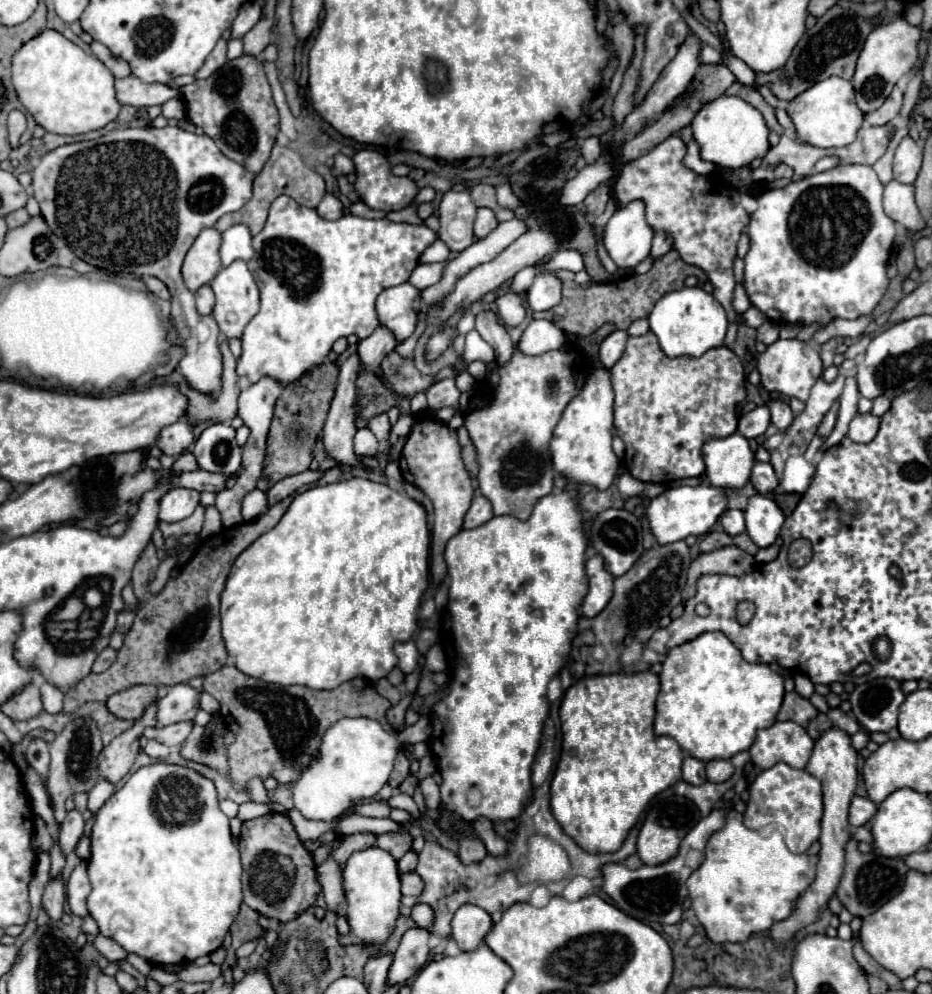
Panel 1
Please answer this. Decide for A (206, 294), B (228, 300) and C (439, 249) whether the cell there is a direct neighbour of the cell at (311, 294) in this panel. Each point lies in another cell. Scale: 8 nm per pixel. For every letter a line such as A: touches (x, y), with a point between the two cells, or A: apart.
A: apart
B: touches (259, 298)
C: touches (426, 248)

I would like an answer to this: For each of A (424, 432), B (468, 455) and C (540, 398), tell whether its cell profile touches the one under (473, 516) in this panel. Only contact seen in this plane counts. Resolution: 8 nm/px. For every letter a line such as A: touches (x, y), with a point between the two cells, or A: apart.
A: touches (468, 510)
B: apart
C: touches (489, 500)

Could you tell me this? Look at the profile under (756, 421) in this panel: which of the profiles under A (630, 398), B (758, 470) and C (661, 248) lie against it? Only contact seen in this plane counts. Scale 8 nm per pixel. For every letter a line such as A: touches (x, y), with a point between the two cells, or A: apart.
A: touches (737, 421)
B: apart
C: apart

